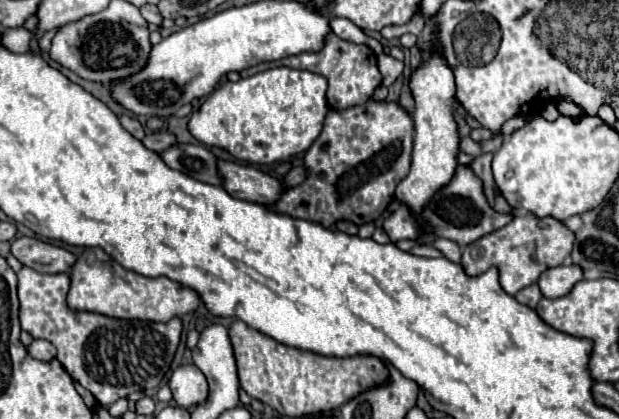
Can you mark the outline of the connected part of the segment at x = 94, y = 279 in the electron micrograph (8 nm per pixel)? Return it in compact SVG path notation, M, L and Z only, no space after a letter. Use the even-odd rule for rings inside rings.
M100 247L86 249L80 259L76 259L70 271L70 293L68 307L74 311L94 311L118 319L142 319L166 323L172 317L182 317L200 305L200 297L194 289L180 285L172 279L150 279L134 271L124 269L112 257L108 257Z

